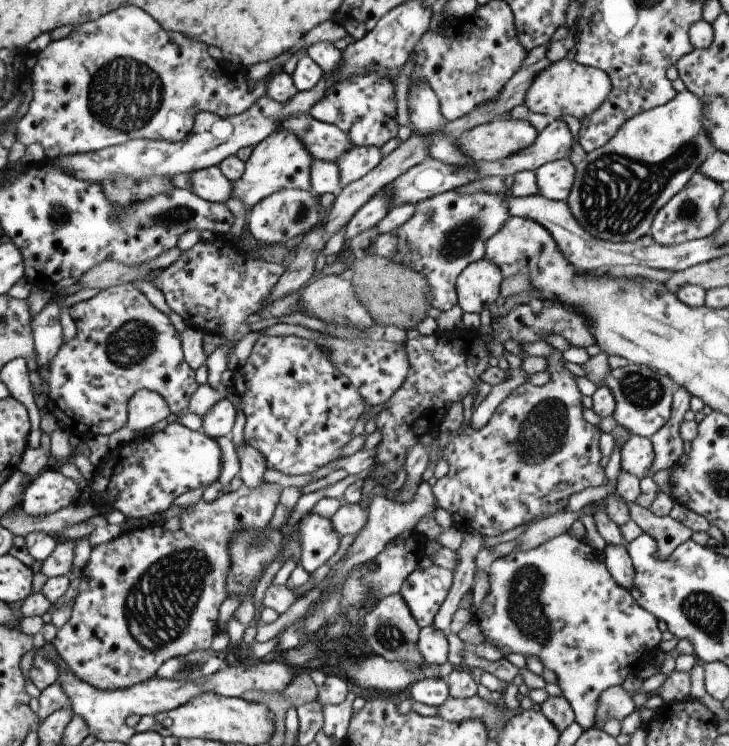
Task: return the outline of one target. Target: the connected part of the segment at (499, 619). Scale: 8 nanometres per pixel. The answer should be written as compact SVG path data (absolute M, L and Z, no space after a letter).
M563 533L547 540L540 544L537 548L527 552L511 552L504 557L495 559L487 569L489 588L487 596L482 600L480 607L474 612L472 622L478 625L481 634L485 641L490 642L493 646L501 648L503 656L510 652L515 654L522 654L525 658L527 656L537 656L542 666L555 673L556 685L559 687L560 694L567 700L574 712L574 721L584 730L593 727L594 712L596 709L597 697L603 690L613 685L621 685L625 676L634 674L637 676L638 672L647 667L653 660L653 652L661 641L661 633L657 629L656 618L643 610L633 597L629 594L627 589L619 586L607 568L604 567L603 561L599 562L596 558L596 552L587 545L585 539L575 539L567 533Z

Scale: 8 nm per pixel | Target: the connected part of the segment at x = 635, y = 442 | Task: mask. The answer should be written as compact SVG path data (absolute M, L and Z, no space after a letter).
M630 435L620 446L620 468L639 479L647 476L653 457L654 450L647 437Z

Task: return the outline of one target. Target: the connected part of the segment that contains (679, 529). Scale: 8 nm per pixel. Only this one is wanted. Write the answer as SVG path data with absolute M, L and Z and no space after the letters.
M627 502L629 519L634 521L643 533L651 536L657 544L655 555L658 560L666 560L673 550L690 539L692 531L667 516L655 516L647 508L634 502Z

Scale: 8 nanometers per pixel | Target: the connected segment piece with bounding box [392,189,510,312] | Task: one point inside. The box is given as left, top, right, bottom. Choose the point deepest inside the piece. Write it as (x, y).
(447, 231)

